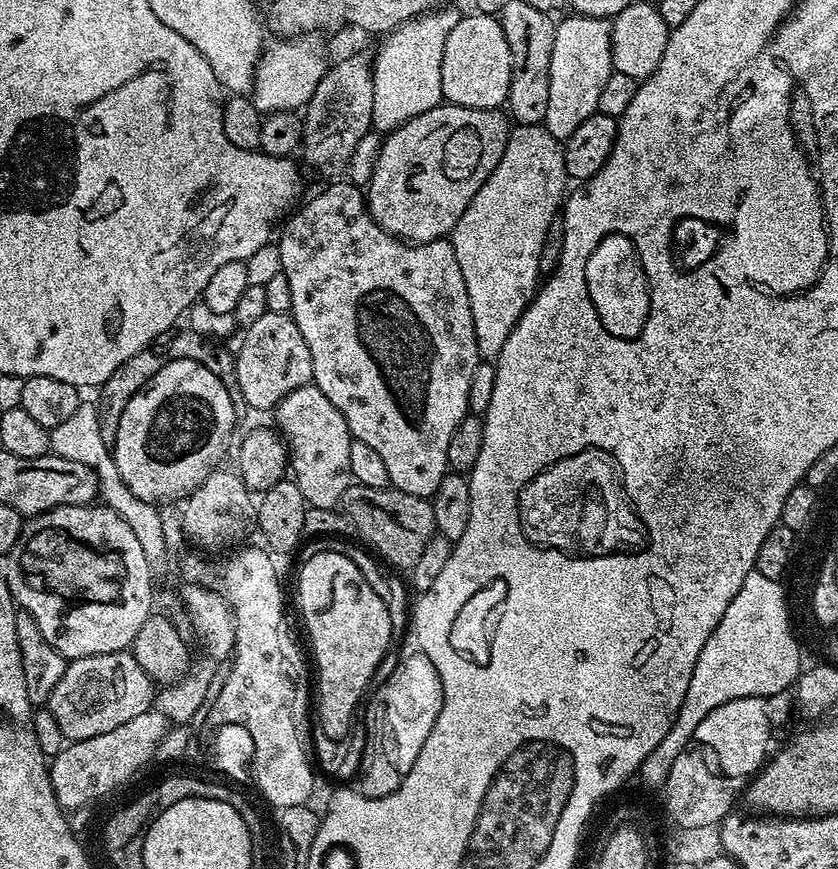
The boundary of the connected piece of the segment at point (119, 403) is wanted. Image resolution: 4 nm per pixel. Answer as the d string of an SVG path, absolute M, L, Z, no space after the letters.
M184 326L179 330L163 332L154 343L147 344L142 350L138 350L138 354L134 354L134 358L122 362L122 366L118 366L118 370L114 370L114 374L110 374L110 378L106 378L106 382L101 384L98 389L100 400L98 399L96 408L99 429L105 442L109 446L116 443L112 438L112 432L118 434L116 416L122 416L122 410L126 410L126 402L130 402L130 398L134 398L134 394L138 394L138 390L142 390L142 386L146 386L146 382L150 382L150 378L154 378L154 374L158 374L158 370L162 370L162 366L175 360L189 360L206 366L206 370L210 370L210 374L214 374L226 386L226 390L230 394L230 402L234 402L234 410L237 414L244 412L246 405L242 398L242 390L238 386L233 349L231 347L228 349L228 346L223 343L212 348L215 342L211 336L203 336L194 329Z

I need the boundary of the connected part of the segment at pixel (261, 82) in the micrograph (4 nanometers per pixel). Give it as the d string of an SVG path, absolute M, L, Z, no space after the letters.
M305 34L291 38L276 38L276 41L265 43L264 51L256 64L256 73L250 98L261 114L269 112L291 112L303 109L308 103L318 82L328 71L329 61L324 61L324 44L319 35Z

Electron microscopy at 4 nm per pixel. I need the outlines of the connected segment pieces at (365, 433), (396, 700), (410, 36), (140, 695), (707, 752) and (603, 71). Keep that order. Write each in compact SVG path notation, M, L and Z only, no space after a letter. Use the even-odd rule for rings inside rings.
M332 184L329 188L322 189L309 204L303 204L283 221L278 232L278 243L282 254L280 271L286 274L286 282L290 282L290 315L298 330L302 330L306 346L310 346L311 383L322 390L322 394L326 394L326 398L334 402L342 418L346 418L346 426L352 432L353 440L366 442L366 446L371 446L382 457L391 487L406 494L430 498L438 490L438 482L442 482L442 478L450 471L446 450L450 447L450 437L454 430L458 430L458 422L469 415L470 381L474 378L474 370L482 363L478 354L478 338L474 334L474 314L470 314L470 298L466 294L466 281L462 278L451 239L409 244L407 240L391 236L389 232L382 230L382 226L378 226L378 222L374 222L374 218L368 213L365 193L361 189L359 192L352 184Z
M419 650L411 651L397 662L390 676L376 690L376 697L385 707L384 718L380 723L382 746L401 774L413 768L414 758L429 737L444 701L441 679L434 664Z
M446 8L431 11L429 14L417 16L393 28L383 37L384 45L380 53L374 56L372 81L374 82L374 114L373 129L380 134L393 132L398 126L410 122L410 118L418 118L418 114L426 114L426 110L434 110L444 100L442 94L442 50L446 50L446 38L450 38L450 30L458 26L461 9Z
M125 650L89 656L86 666L82 666L79 660L68 661L66 670L58 681L58 686L54 686L54 694L50 694L46 707L58 721L65 741L71 742L107 734L109 730L122 726L122 722L138 718L138 714L153 707L157 695L157 685L146 674L146 670L138 666L131 651Z
M797 682L778 695L751 696L723 703L702 718L692 735L693 742L689 745L689 751L699 756L700 760L712 764L708 772L717 772L717 767L727 766L722 772L725 778L733 782L739 782L740 779L743 782L749 781L764 766L769 754L777 749L775 736L781 734L791 722L792 716L800 716L801 712ZM783 700L784 708L780 713L776 703Z
M568 14L568 17L557 23L554 34L554 50L550 54L550 103L546 109L544 119L545 130L558 141L565 141L597 112L598 97L606 86L606 78L614 71L612 67L612 25L602 18L590 18L589 16L577 16Z

